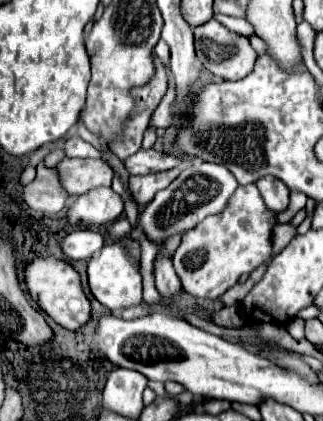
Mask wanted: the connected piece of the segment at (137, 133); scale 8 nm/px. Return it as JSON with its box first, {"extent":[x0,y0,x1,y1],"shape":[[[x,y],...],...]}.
{"extent":[112,58,168,162],"shape":[[[158,58],[154,60],[154,64],[156,64],[154,80],[150,80],[150,84],[138,88],[138,92],[134,92],[134,96],[138,96],[138,104],[134,108],[134,116],[130,116],[130,124],[126,124],[126,144],[114,144],[114,148],[112,148],[112,152],[122,162],[140,150],[142,134],[148,128],[150,116],[156,110],[156,106],[160,104],[160,100],[166,92],[166,86],[168,86],[168,76],[166,76],[164,64],[158,62]]]}

